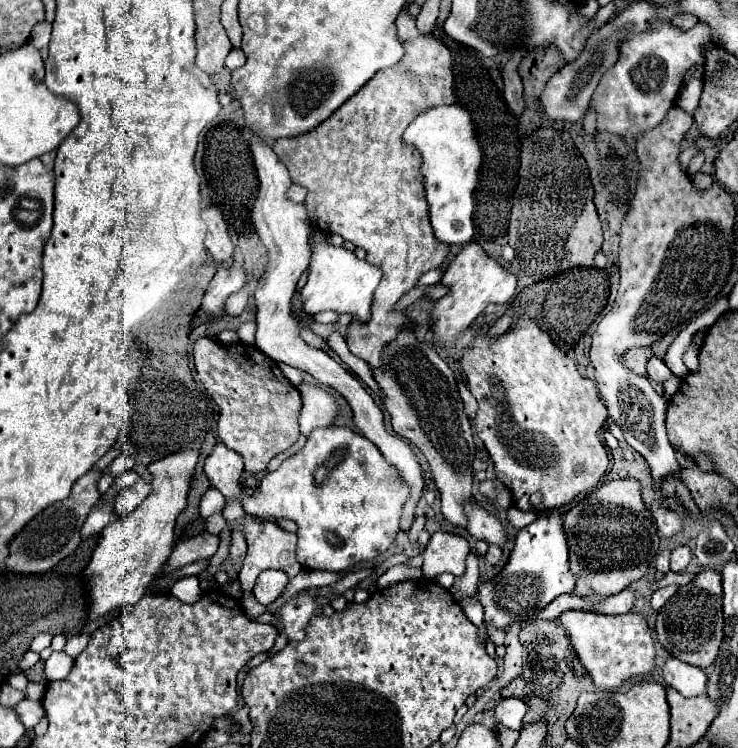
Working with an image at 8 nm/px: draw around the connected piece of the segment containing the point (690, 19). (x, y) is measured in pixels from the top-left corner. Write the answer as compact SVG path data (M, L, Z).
M680 13L680 15L676 15L672 21L670 21L674 27L678 27L678 29L690 29L690 27L694 27L696 23L698 23L698 19L694 17L694 15L688 15L688 13Z

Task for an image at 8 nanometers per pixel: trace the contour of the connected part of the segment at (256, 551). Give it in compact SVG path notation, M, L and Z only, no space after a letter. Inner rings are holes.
M246 515L242 521L236 521L234 523L234 529L242 531L244 539L248 541L248 553L246 553L246 559L244 559L242 569L238 573L242 595L246 595L246 593L252 591L252 587L256 583L256 577L264 569L280 569L280 571L288 573L290 577L296 577L300 573L302 565L296 559L296 533L288 533L282 527L278 527L276 523L260 521L260 519L254 519L250 515Z

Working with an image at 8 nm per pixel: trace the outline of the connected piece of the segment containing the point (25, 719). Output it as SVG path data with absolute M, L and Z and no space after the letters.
M24 699L24 701L20 701L14 709L16 709L16 713L20 715L20 719L22 719L22 723L26 725L26 729L34 729L34 727L46 717L44 707L42 707L40 703L36 703L36 701Z

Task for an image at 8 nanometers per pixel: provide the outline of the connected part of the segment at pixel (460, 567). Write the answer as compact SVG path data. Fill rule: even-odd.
M438 531L430 537L428 547L424 551L422 573L426 579L434 579L440 573L452 573L460 577L464 575L468 553L470 545L464 537Z

